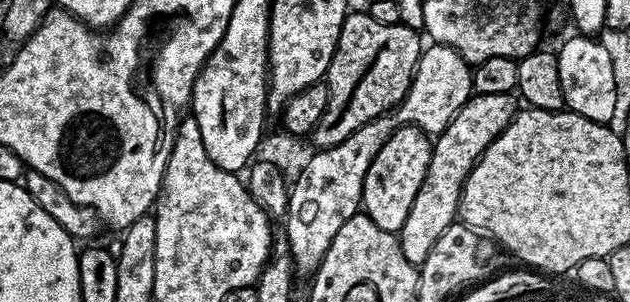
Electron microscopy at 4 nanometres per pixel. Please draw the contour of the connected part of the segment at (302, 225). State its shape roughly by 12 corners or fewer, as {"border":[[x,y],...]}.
{"border":[[431,43],[397,108],[313,153],[284,239],[317,272],[359,215],[368,166],[403,126],[436,138],[473,92],[471,65]]}

